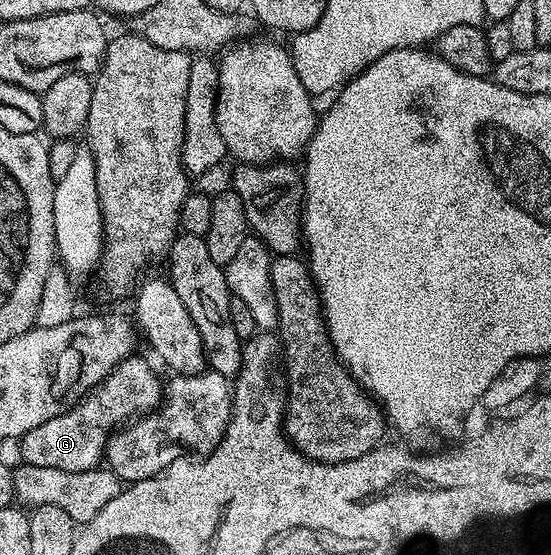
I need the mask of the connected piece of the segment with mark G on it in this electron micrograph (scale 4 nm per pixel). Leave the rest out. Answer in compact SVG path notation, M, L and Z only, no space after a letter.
M131 356L125 358L119 366L106 377L103 382L98 385L94 390L91 390L82 401L70 407L69 410L65 410L60 416L52 416L52 420L44 420L44 424L39 424L37 428L32 428L32 432L28 432L20 440L20 446L22 446L22 459L21 461L27 466L36 466L38 468L60 468L61 470L97 470L103 465L104 455L106 452L106 440L108 435L119 429L123 424L129 423L131 420L137 419L139 416L145 416L152 410L157 410L162 404L164 397L164 382L163 379L158 379L158 374L145 362L144 359L138 358L139 356Z

